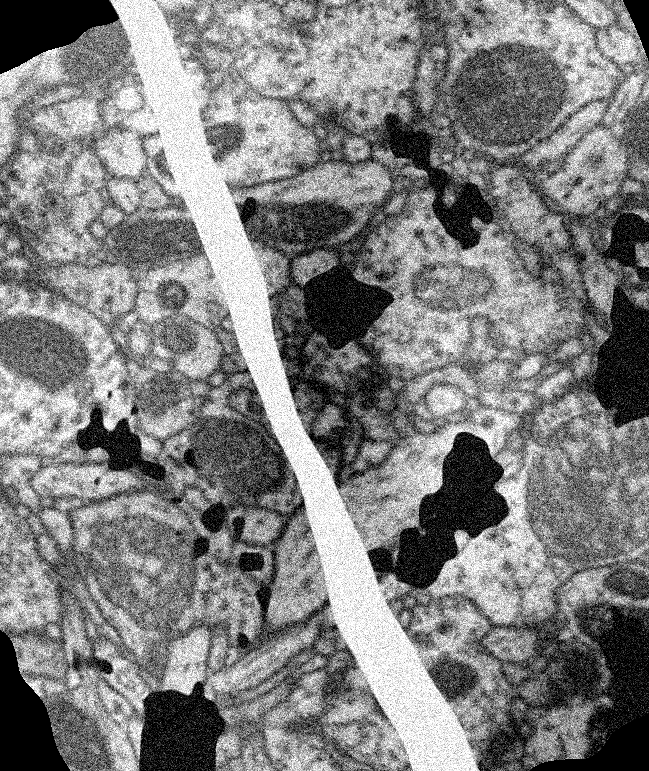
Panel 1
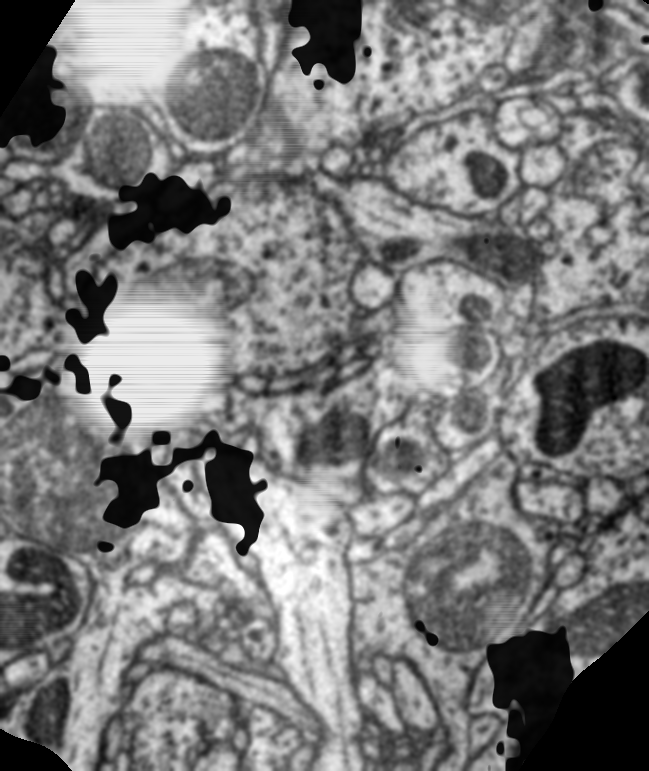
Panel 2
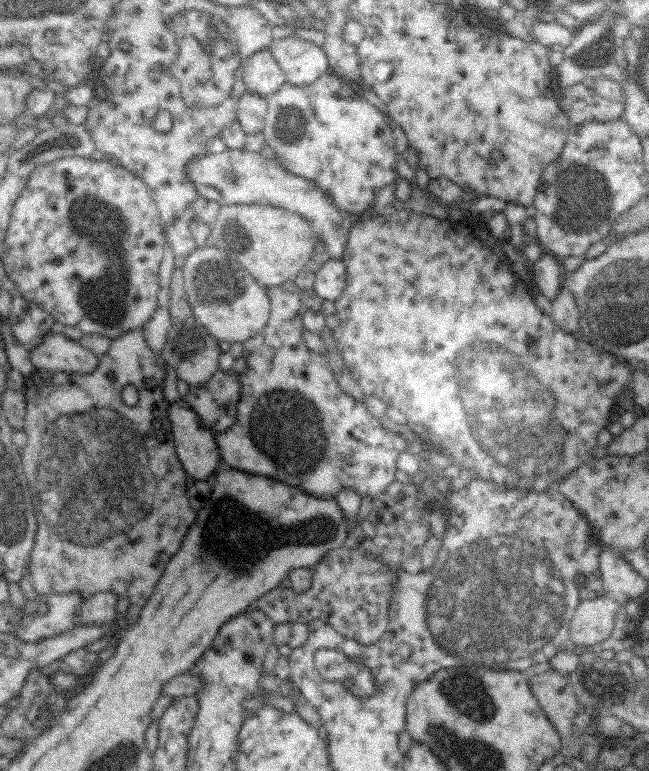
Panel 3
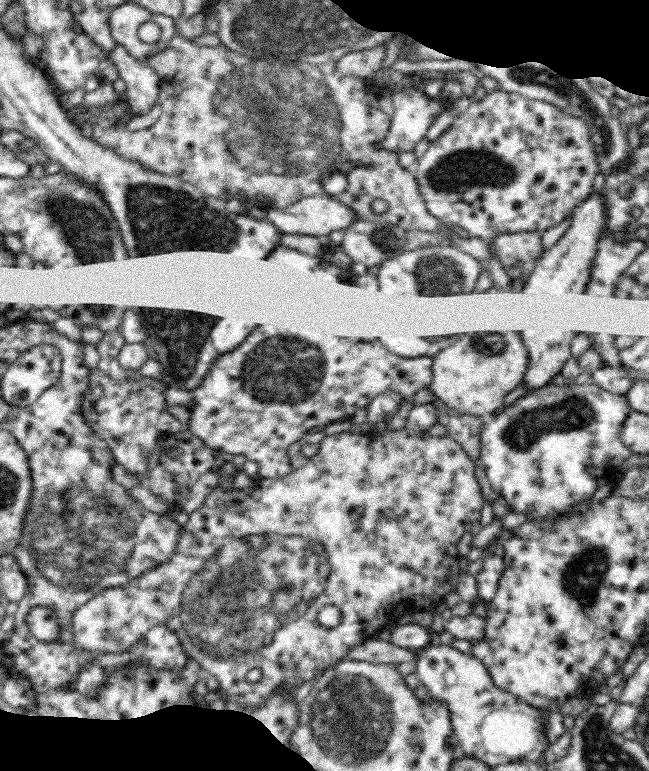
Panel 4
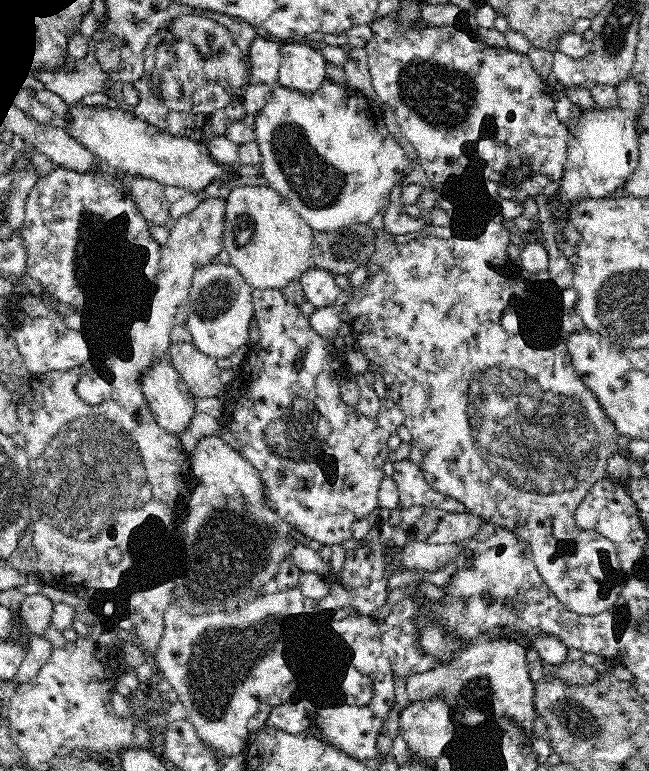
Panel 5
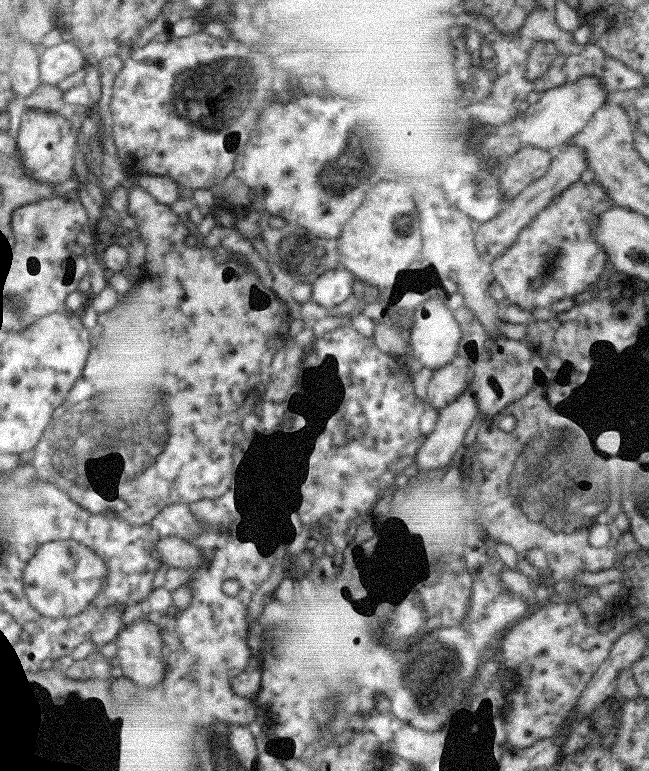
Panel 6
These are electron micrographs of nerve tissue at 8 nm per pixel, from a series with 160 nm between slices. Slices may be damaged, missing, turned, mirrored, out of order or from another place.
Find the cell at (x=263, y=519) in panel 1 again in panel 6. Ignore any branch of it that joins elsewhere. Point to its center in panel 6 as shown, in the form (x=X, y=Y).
(x=505, y=370)

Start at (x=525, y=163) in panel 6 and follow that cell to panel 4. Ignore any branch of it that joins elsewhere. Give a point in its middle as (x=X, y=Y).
(x=514, y=249)

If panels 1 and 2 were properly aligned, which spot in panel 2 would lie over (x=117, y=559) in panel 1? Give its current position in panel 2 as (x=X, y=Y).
(x=496, y=574)

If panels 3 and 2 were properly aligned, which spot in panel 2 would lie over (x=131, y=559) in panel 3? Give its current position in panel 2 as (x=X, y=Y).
(x=393, y=636)

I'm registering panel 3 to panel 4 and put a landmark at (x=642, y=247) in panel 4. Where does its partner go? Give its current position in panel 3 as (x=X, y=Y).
(x=149, y=95)

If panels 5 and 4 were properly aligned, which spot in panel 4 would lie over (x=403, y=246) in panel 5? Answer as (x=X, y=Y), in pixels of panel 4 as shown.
(x=447, y=501)

